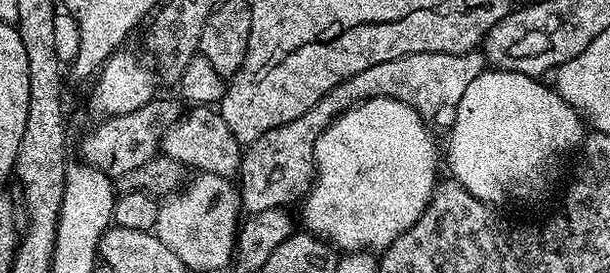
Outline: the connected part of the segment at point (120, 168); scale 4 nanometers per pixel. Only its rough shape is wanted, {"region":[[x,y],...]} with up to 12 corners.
{"region":[[181,102],[105,116],[80,145],[111,179],[161,152]]}

